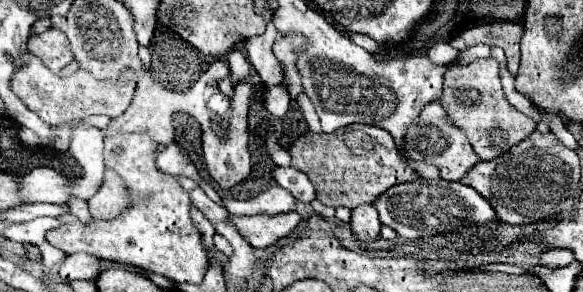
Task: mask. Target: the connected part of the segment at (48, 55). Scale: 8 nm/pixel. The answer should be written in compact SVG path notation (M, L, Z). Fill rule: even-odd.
M47 29L43 35L33 35L29 39L29 51L39 57L51 71L61 71L73 61L69 41L57 29Z

